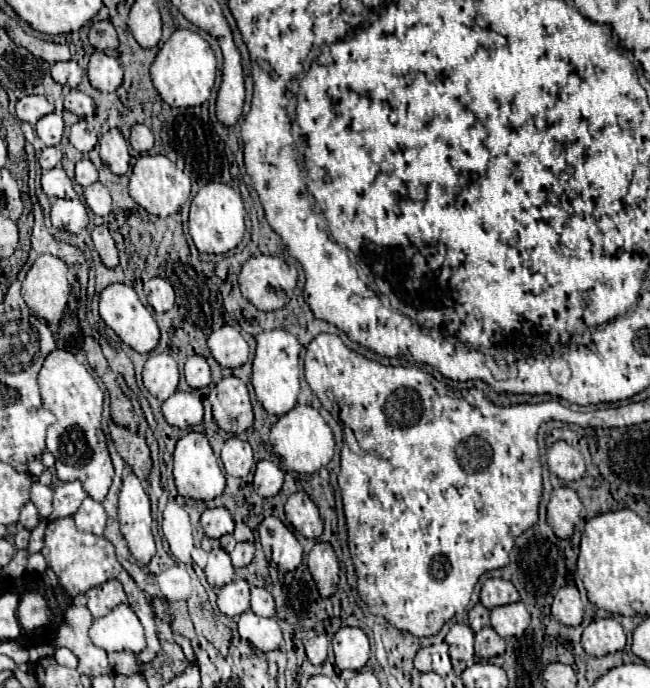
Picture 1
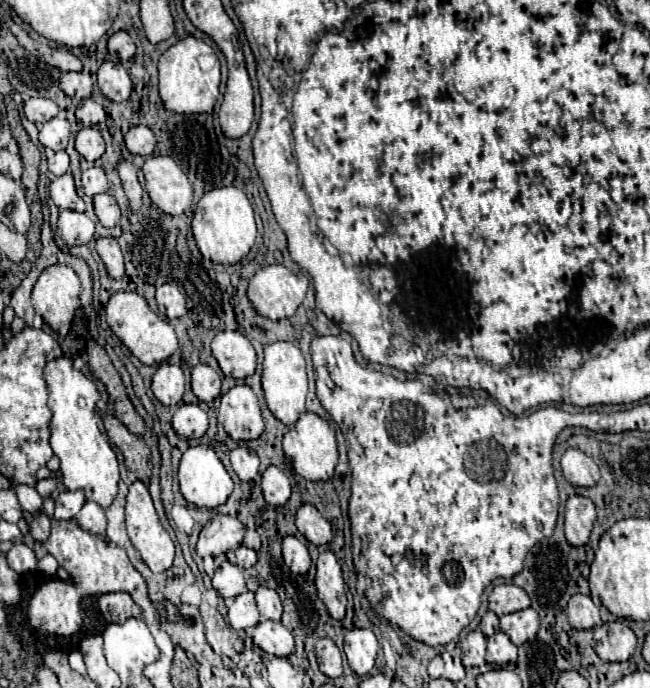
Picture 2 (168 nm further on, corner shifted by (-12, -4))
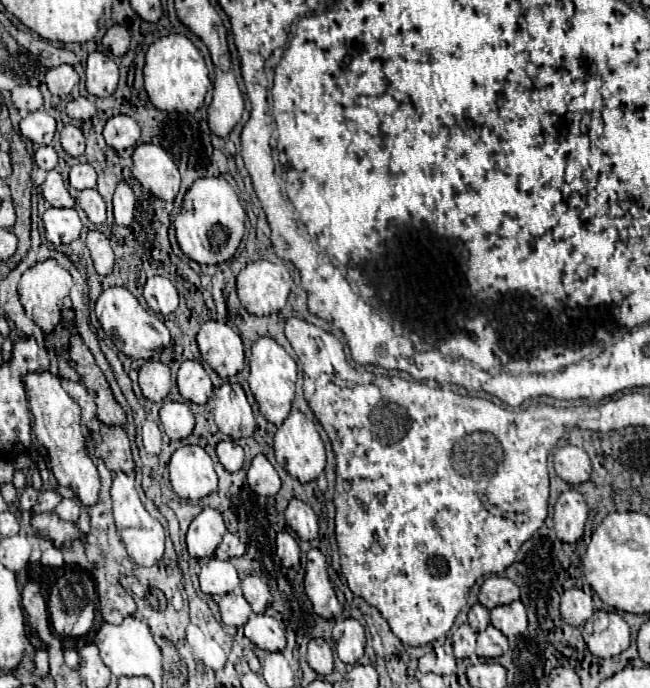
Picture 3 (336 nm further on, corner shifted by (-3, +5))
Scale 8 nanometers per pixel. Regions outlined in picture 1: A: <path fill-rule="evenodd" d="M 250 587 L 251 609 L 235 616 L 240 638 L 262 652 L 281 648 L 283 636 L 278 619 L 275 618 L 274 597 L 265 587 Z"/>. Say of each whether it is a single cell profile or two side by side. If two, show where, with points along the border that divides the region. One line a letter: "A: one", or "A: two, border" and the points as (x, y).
A: two, border (251, 608), (258, 615), (274, 617)

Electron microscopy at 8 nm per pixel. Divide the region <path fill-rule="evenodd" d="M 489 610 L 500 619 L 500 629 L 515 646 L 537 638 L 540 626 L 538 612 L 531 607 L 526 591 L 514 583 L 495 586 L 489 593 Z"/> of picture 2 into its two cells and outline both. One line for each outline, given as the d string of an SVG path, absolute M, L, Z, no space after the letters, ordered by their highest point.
M514 583L495 586L489 594L489 610L499 617L531 607L531 600L526 591Z
M532 607L505 614L499 619L501 631L508 635L515 646L532 642L534 638L537 638L539 628L541 628L539 614Z

